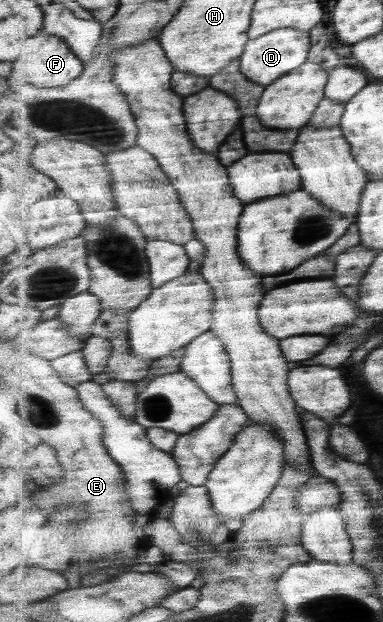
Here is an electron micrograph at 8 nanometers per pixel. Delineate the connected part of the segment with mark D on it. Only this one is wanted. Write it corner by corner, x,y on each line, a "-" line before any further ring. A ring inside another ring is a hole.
287,28
267,33
266,36
259,37
247,45
246,53
240,58
242,73
257,83
266,86
274,84
275,81
281,80
307,64
311,47
313,47
311,34
301,29

